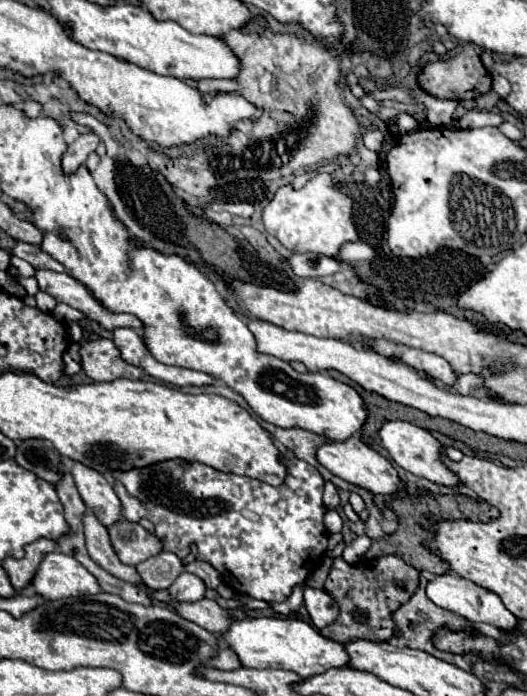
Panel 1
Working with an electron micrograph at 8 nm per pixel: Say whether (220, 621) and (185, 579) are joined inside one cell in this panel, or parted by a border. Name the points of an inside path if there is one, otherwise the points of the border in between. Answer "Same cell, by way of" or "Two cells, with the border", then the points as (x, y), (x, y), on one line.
Two cells, with the border (168, 589), (169, 595), (172, 596), (173, 599), (180, 600), (180, 602), (197, 602), (198, 600), (205, 598), (206, 596)

